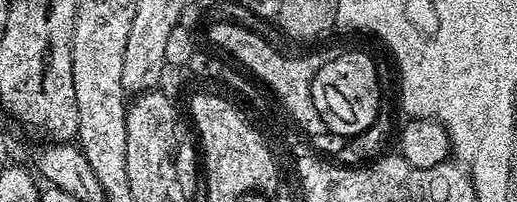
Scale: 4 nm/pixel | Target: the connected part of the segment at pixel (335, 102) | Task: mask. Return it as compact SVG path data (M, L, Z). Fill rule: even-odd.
M344 50L338 58L320 67L312 82L312 102L320 110L327 129L347 138L368 130L379 116L378 68L366 52Z

